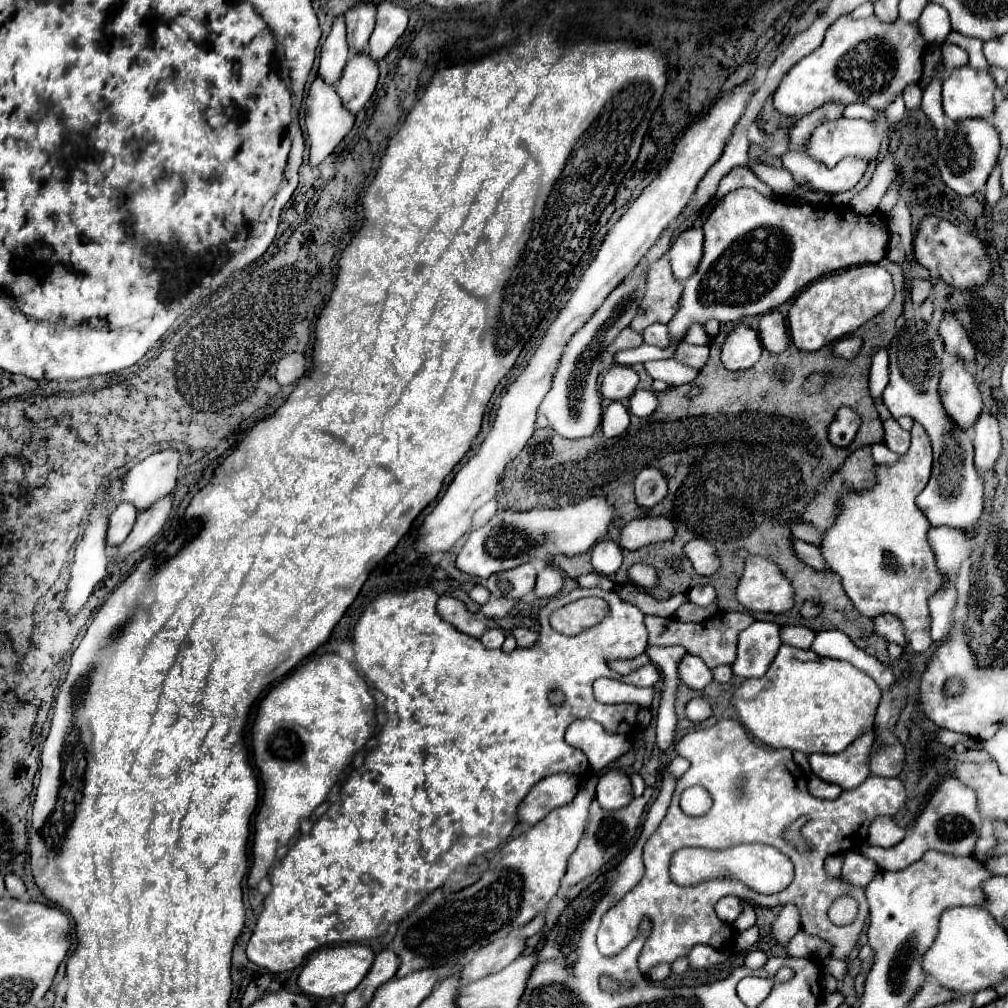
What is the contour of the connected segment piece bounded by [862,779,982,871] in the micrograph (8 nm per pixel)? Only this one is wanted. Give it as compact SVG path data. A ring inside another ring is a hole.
M944 779L942 785L938 787L938 791L928 801L922 815L918 817L912 831L904 837L904 841L900 841L894 847L888 847L888 849L864 845L862 855L874 859L884 871L906 869L908 865L918 861L930 849L950 853L950 855L972 855L974 843L980 837L980 827L982 827L982 817L978 813L978 799L976 799L972 787L962 785L958 779Z

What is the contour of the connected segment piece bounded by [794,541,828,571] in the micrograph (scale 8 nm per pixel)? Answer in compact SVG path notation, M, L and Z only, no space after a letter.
M794 541L794 551L796 551L798 557L800 557L806 565L810 565L812 569L816 569L816 571L826 571L826 569L828 569L826 563L824 563L824 559L822 559L820 547L810 545L810 543L806 543L806 541Z

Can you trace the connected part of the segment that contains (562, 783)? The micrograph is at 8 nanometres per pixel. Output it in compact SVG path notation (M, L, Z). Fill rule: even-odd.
M554 773L538 781L518 807L522 825L534 825L544 819L554 807L568 805L580 789L580 779L572 773Z

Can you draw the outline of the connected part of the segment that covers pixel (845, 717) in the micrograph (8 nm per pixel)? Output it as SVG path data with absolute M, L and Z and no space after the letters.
M782 645L768 673L760 679L746 679L732 697L742 725L762 743L774 749L796 749L802 753L840 753L856 737L874 729L874 715L880 703L880 689L864 671L836 659L820 657L814 651Z

